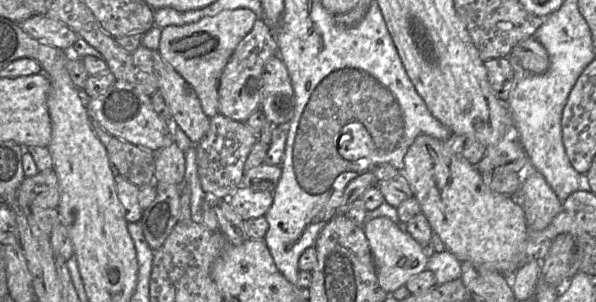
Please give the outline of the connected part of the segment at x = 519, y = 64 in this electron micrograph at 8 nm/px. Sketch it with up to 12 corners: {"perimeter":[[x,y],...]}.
{"perimeter":[[535,38],[521,40],[508,59],[517,75],[542,74],[548,53]]}

